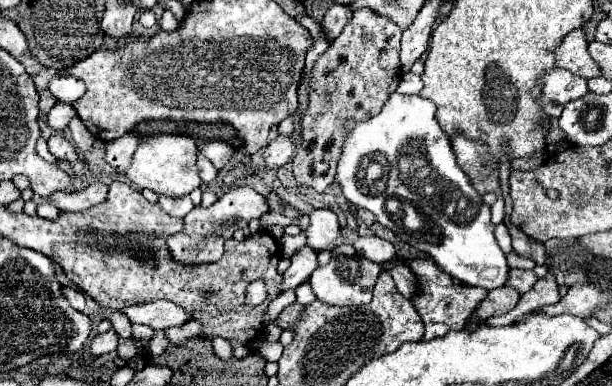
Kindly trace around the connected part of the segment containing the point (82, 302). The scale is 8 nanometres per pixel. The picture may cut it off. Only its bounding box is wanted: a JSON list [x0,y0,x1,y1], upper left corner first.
[62,286,86,312]

